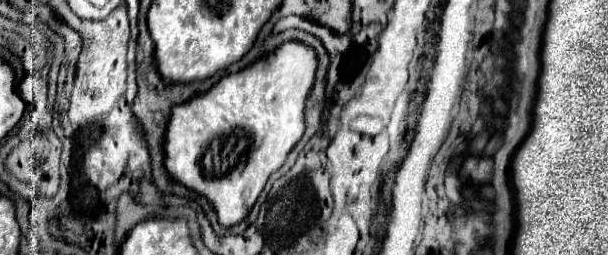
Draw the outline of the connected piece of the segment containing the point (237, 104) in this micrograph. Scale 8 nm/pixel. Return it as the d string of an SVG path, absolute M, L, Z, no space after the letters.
M289 40L239 74L223 76L207 94L173 108L165 136L165 168L175 182L197 190L215 206L219 224L233 226L249 214L269 176L283 166L287 154L303 136L305 104L315 86L315 72L315 50L303 42Z

